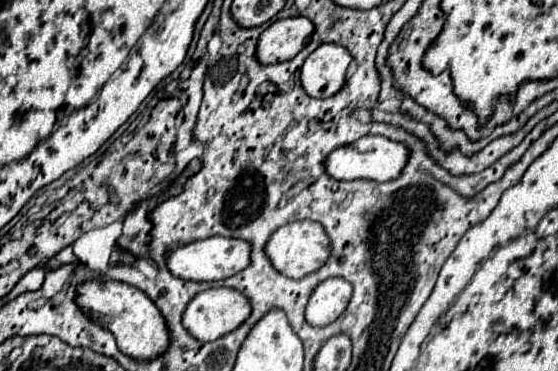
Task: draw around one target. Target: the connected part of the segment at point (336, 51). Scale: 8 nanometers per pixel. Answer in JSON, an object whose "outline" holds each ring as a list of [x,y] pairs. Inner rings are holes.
{"outline":[[[322,43],[316,51],[312,51],[308,55],[308,59],[302,65],[302,73],[300,73],[302,87],[306,89],[306,93],[310,97],[332,97],[334,93],[338,93],[344,87],[344,83],[346,83],[346,69],[348,69],[350,61],[352,61],[352,57],[342,45]]]}

